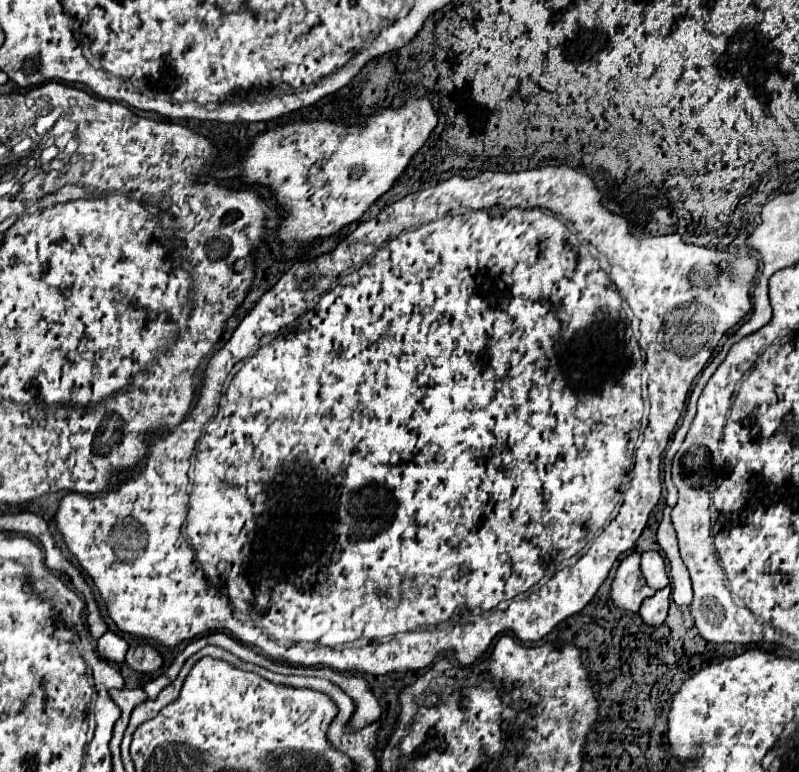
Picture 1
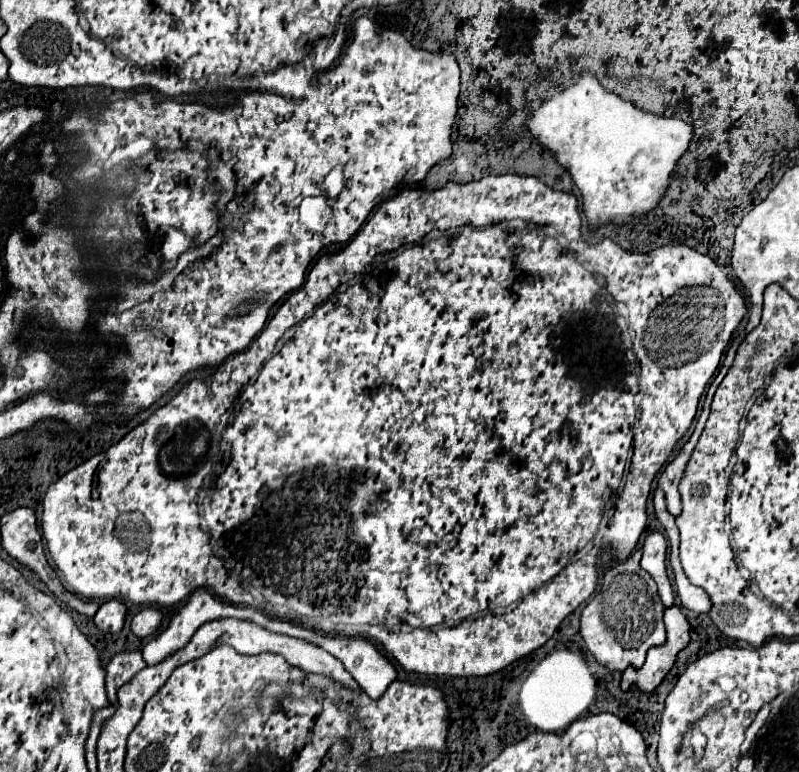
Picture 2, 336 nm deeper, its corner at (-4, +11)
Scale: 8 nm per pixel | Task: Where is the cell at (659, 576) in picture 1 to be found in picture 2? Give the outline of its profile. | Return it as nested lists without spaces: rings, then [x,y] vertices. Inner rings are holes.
[[[651,533],[645,537],[643,543],[643,557],[641,557],[641,567],[655,579],[659,587],[659,597],[665,607],[675,603],[675,595],[667,577],[667,567],[665,567],[665,553],[667,553],[667,539],[661,533]]]

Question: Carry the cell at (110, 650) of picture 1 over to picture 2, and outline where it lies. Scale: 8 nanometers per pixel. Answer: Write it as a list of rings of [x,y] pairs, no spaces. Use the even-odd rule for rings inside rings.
[[[117,599],[107,601],[99,607],[99,611],[95,613],[95,625],[99,631],[103,633],[119,633],[123,629],[123,621],[125,621],[125,605]]]

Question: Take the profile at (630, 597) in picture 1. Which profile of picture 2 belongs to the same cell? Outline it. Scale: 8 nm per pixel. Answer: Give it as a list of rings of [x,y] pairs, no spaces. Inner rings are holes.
[[[641,551],[631,553],[631,557],[623,563],[615,563],[607,575],[605,581],[609,585],[607,591],[599,591],[583,609],[581,613],[581,635],[587,643],[587,649],[595,655],[599,663],[603,663],[611,671],[625,671],[629,665],[641,667],[645,661],[645,653],[653,645],[663,645],[665,643],[665,625],[663,625],[663,603],[657,595],[657,585],[655,581],[639,567]]]

